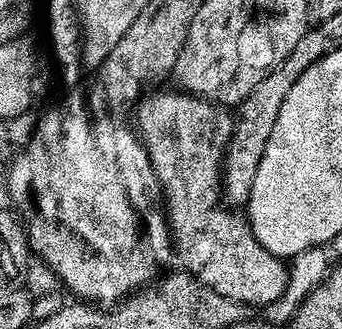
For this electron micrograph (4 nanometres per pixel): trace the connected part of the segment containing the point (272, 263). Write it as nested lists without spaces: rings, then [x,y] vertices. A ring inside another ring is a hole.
[[[158,88],[153,92],[147,93],[145,97],[137,103],[136,111],[138,110],[138,126],[136,125],[136,133],[142,140],[142,145],[145,146],[152,168],[158,177],[158,185],[162,188],[162,197],[164,199],[164,209],[166,211],[166,220],[170,224],[170,232],[172,235],[172,250],[182,261],[181,269],[185,273],[193,274],[197,282],[204,283],[208,288],[212,288],[212,292],[220,292],[220,296],[224,296],[228,300],[237,302],[243,308],[249,306],[258,306],[265,308],[268,304],[272,304],[272,300],[276,300],[276,296],[280,296],[286,287],[288,277],[288,266],[283,259],[276,257],[272,252],[268,252],[268,248],[264,248],[264,244],[260,244],[260,240],[256,240],[256,236],[252,232],[249,221],[241,213],[238,214],[234,210],[229,210],[222,203],[222,174],[224,175],[224,159],[227,149],[230,145],[230,137],[234,131],[234,118],[231,111],[225,106],[218,106],[215,102],[210,102],[207,98],[197,98],[195,94],[187,94],[181,89],[173,88],[174,90],[162,90],[166,88]]]

